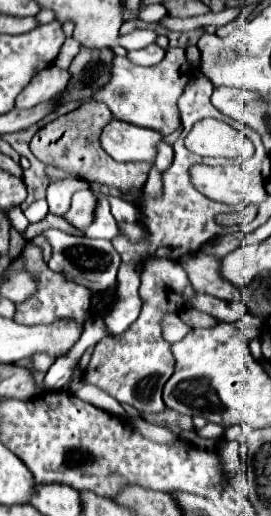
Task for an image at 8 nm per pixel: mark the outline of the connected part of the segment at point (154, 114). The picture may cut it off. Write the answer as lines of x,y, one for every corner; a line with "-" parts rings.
167,48
165,58
149,68
135,66
127,58
115,56
111,66
111,80
95,92
95,100
105,102
115,118
157,130
161,134
171,134
179,128
179,112
177,112
177,98
181,96
185,84
189,82
191,66
185,58
183,48

